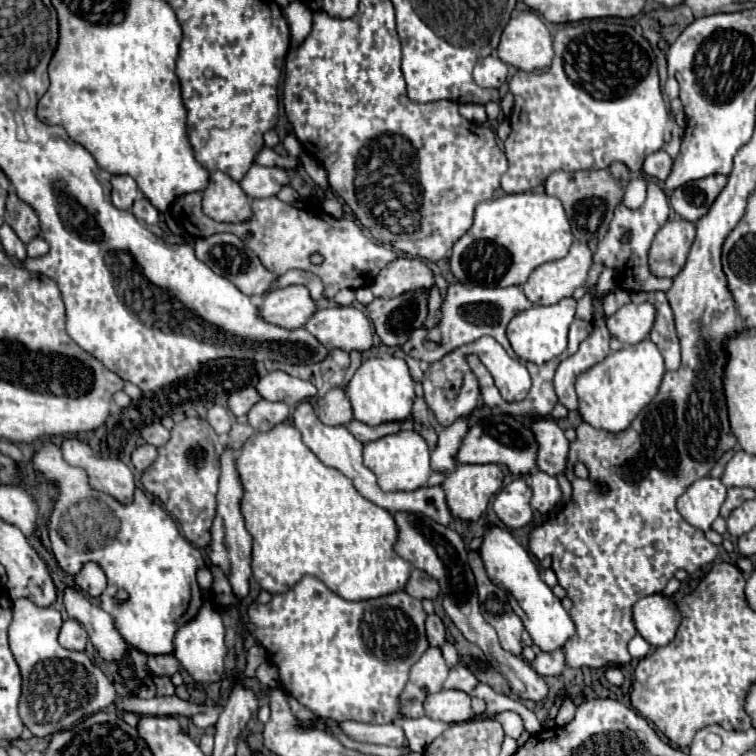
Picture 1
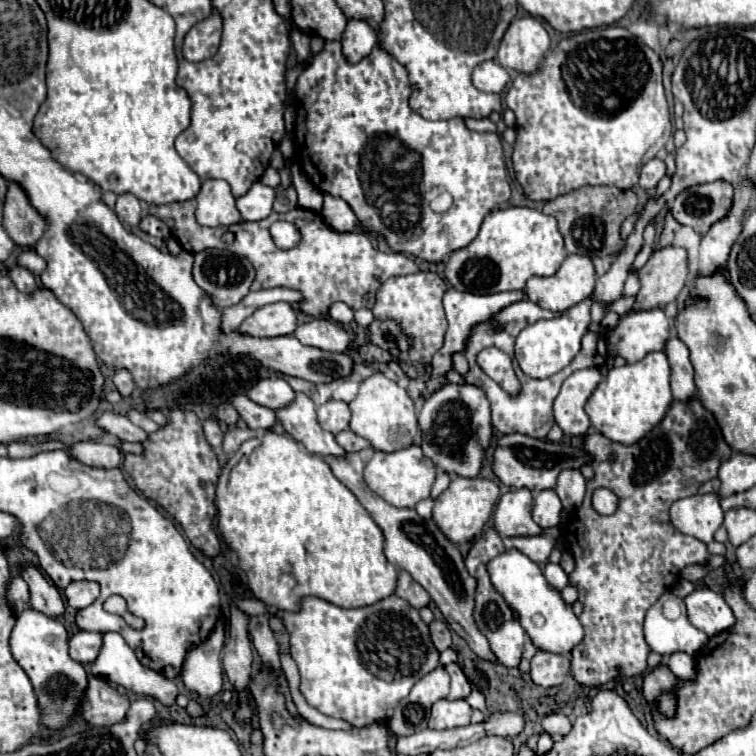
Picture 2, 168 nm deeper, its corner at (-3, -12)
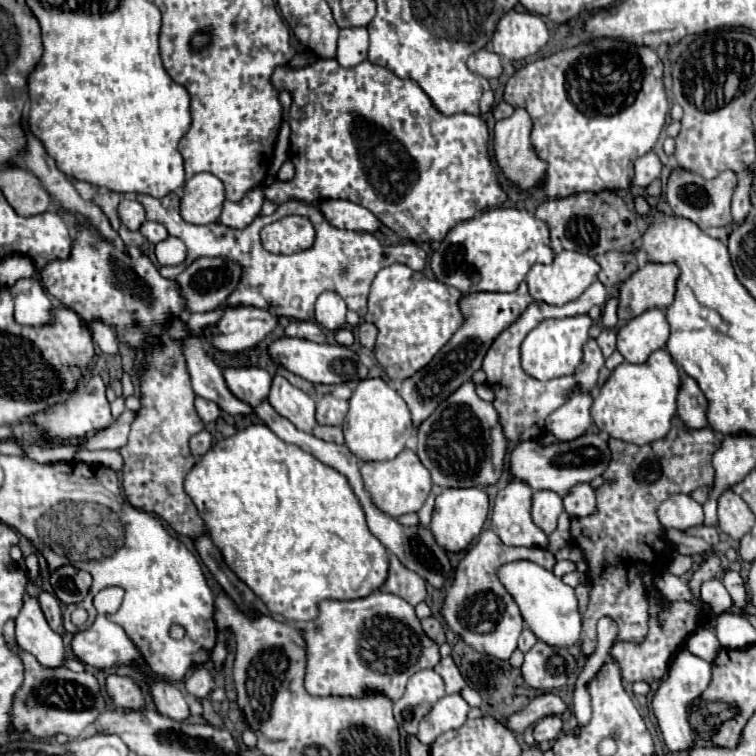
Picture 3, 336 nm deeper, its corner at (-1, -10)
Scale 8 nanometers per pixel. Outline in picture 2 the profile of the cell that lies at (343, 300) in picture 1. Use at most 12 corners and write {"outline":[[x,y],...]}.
{"outline":[[343,302],[331,304],[327,316],[333,322],[349,324],[353,310]]}

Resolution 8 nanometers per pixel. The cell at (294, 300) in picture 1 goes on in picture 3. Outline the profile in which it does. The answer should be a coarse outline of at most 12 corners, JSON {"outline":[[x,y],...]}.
{"outline":[[229,308],[207,342],[223,352],[259,344],[277,328],[265,308]]}

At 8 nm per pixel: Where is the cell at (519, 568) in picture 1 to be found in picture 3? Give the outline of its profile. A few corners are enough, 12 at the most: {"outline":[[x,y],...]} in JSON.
{"outline":[[529,560],[497,576],[549,646],[581,636],[575,590]]}

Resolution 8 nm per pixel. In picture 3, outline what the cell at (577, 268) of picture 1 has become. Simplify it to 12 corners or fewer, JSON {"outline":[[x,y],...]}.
{"outline":[[561,252],[527,274],[535,300],[561,306],[597,280],[599,264]]}

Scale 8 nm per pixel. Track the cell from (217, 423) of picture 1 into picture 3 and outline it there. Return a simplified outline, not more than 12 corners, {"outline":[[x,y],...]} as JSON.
{"outline":[[207,430],[191,438],[189,446],[195,456],[207,454],[213,436]]}

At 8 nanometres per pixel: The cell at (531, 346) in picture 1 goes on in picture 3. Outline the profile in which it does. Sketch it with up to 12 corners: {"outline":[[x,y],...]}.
{"outline":[[589,314],[541,320],[521,344],[537,380],[571,374],[583,356]]}

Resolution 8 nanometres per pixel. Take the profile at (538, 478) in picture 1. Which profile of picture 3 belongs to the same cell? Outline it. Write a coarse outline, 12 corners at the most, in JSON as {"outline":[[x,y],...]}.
{"outline":[[551,490],[533,494],[533,522],[547,534],[557,528],[563,500]]}

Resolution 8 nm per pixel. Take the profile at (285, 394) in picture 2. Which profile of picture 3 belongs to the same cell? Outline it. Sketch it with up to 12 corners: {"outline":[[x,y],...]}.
{"outline":[[227,368],[229,390],[249,406],[259,406],[271,390],[263,368]]}

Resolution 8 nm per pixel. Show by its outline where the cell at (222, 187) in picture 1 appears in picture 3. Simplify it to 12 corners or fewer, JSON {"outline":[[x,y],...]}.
{"outline":[[209,172],[183,186],[181,216],[191,224],[217,222],[223,182]]}

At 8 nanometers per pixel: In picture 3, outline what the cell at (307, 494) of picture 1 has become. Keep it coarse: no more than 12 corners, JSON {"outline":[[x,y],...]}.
{"outline":[[265,424],[187,474],[271,614],[383,588],[347,478]]}

